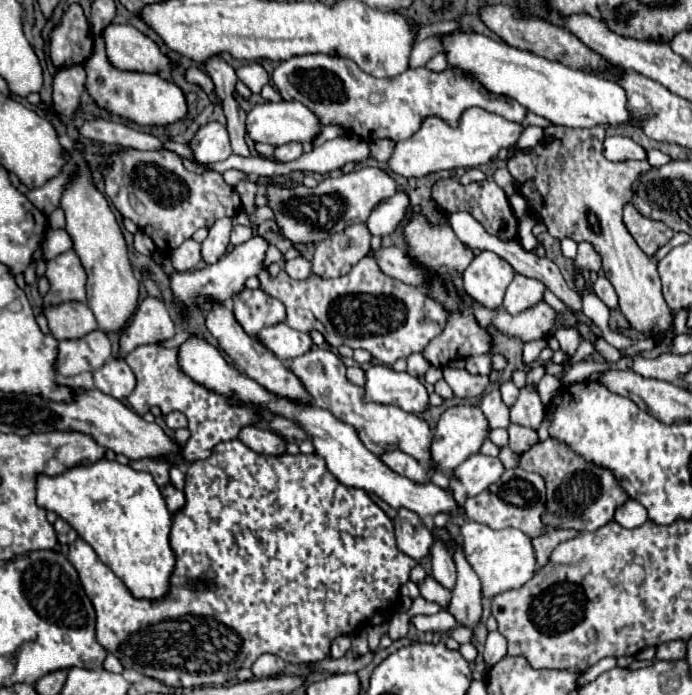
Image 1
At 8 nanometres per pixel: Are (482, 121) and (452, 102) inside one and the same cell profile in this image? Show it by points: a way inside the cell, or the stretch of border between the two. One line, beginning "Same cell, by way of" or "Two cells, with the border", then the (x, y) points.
Two cells, with the border (450, 124), (457, 125), (460, 116), (468, 108), (473, 107), (482, 108), (486, 112), (501, 116)

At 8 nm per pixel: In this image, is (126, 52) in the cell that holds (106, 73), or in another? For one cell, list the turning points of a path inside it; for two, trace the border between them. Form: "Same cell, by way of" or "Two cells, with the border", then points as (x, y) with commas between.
Two cells, with the border (102, 33), (106, 45), (106, 54), (112, 66), (115, 66), (118, 70), (145, 72), (146, 74), (159, 74), (168, 77)

